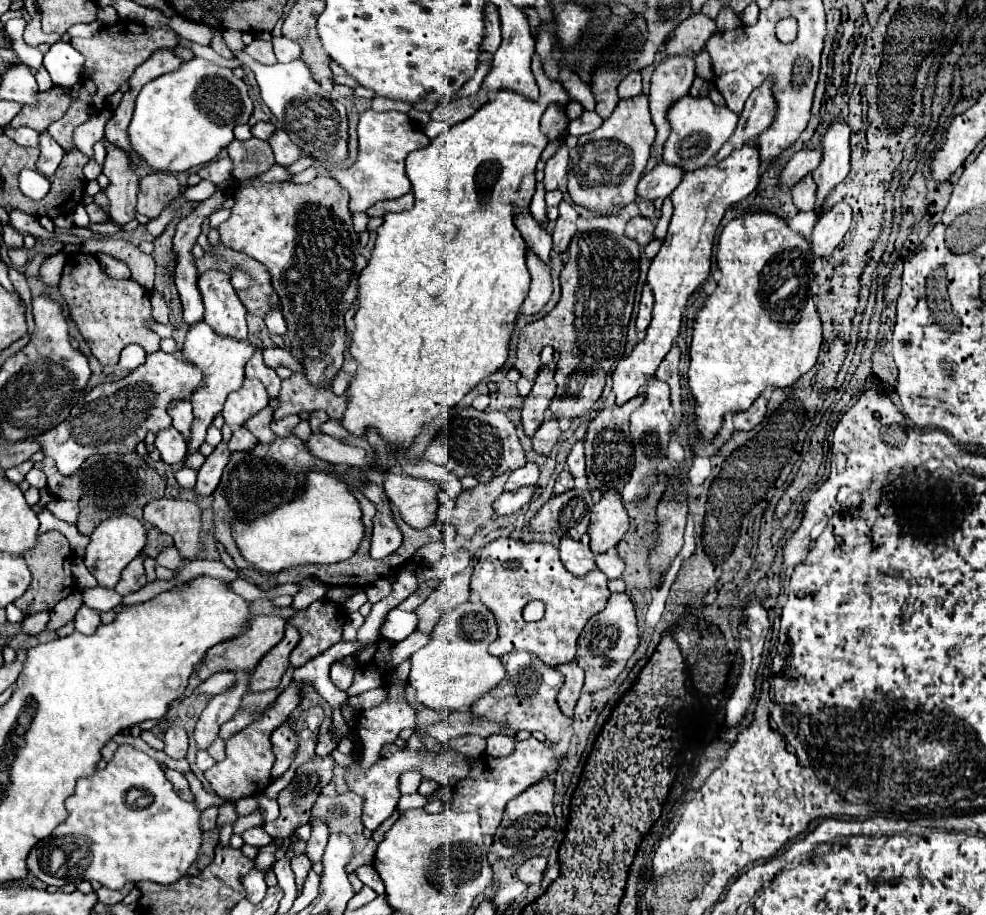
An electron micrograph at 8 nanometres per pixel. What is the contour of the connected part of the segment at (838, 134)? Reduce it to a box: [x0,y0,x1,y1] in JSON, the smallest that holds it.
[812,120,850,216]

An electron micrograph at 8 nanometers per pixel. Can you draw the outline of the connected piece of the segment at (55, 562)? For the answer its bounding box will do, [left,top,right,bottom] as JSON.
[14,530,76,616]

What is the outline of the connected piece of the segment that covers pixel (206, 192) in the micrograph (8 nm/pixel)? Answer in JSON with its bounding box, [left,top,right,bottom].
[184,180,216,202]

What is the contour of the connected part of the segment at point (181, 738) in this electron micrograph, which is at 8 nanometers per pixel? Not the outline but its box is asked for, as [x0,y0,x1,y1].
[164,726,188,758]

